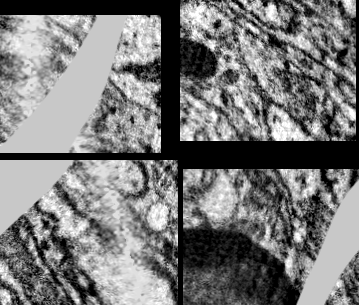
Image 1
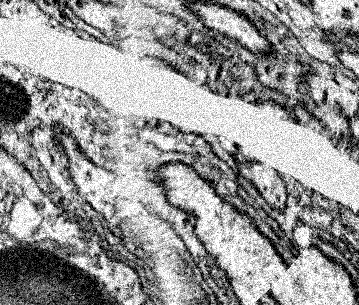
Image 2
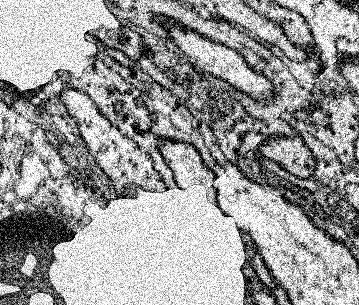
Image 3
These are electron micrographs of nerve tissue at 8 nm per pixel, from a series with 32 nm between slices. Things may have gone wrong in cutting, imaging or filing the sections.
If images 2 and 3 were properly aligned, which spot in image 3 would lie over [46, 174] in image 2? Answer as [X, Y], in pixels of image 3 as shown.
[59, 132]

